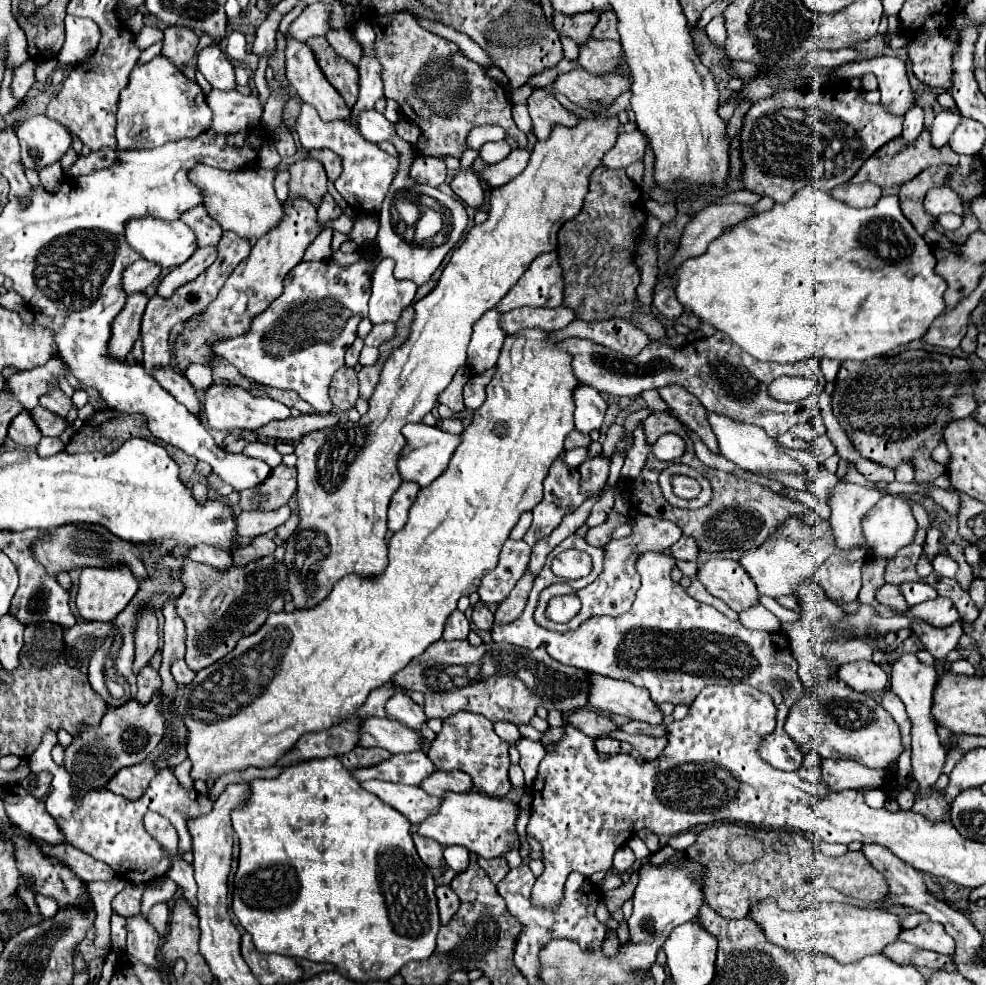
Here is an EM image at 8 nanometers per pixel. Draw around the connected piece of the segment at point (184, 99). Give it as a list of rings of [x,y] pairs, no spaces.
[[[156,56],[148,64],[132,70],[130,82],[120,94],[116,116],[118,150],[156,148],[172,140],[196,138],[198,134],[206,132],[212,122],[212,112],[204,100],[202,88],[194,80],[180,74],[180,68],[176,68],[176,64],[164,56]]]

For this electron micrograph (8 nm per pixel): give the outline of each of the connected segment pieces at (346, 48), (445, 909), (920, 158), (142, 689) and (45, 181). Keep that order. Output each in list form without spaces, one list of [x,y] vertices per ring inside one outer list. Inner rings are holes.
[[[348,28],[331,29],[326,34],[326,39],[336,54],[346,58],[353,65],[358,65],[362,57],[362,48],[353,39]]]
[[[440,884],[436,888],[436,896],[438,896],[438,908],[440,908],[440,922],[446,924],[458,910],[460,898],[456,896],[454,890],[450,890],[450,884]]]
[[[922,130],[922,134],[918,136],[916,142],[904,144],[906,140],[900,136],[896,140],[890,140],[888,144],[884,144],[880,150],[876,150],[872,154],[872,182],[882,186],[882,188],[890,188],[890,186],[900,186],[908,180],[912,180],[914,176],[918,176],[922,170],[926,170],[932,164],[958,164],[958,154],[950,148],[950,146],[942,146],[942,148],[934,148],[930,142],[930,132]]]
[[[152,664],[144,666],[140,672],[138,672],[138,696],[136,700],[140,702],[150,702],[152,694],[162,686],[162,680],[158,676],[158,670],[152,668]]]
[[[54,162],[54,164],[40,170],[40,184],[46,190],[56,190],[56,186],[60,186],[60,182],[62,182],[62,166],[60,166],[60,162]]]

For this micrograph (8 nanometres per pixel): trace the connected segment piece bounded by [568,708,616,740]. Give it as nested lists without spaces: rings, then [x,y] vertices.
[[[580,708],[580,710],[572,712],[568,716],[568,722],[572,726],[576,726],[578,730],[582,730],[584,734],[588,734],[590,738],[594,738],[594,740],[602,738],[610,730],[616,730],[616,724],[610,718],[604,718],[598,712],[588,710],[588,708]]]

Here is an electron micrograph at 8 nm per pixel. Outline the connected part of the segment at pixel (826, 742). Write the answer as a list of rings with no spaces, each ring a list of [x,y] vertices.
[[[840,678],[820,680],[810,692],[806,690],[798,706],[792,706],[786,718],[786,734],[798,748],[818,752],[820,758],[850,758],[868,768],[890,768],[904,752],[900,726],[868,694],[852,690]]]

